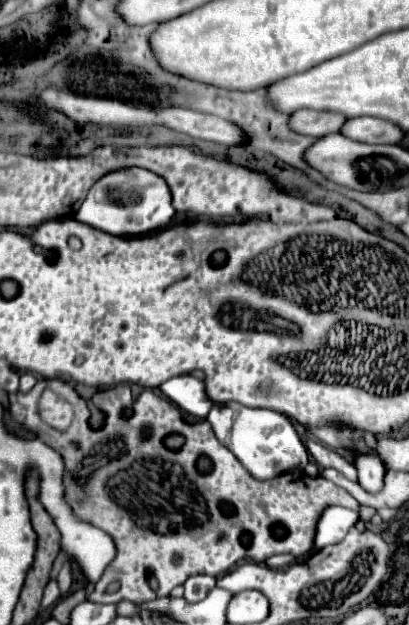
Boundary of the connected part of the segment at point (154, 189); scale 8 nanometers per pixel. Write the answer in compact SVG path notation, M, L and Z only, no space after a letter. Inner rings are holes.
M128 168L114 174L108 174L100 178L90 194L86 196L84 204L80 206L80 222L94 226L102 232L108 232L112 236L138 236L138 234L154 234L158 230L164 230L172 218L174 208L170 204L170 190L166 182L142 168ZM128 190L130 190L130 204L128 204Z

